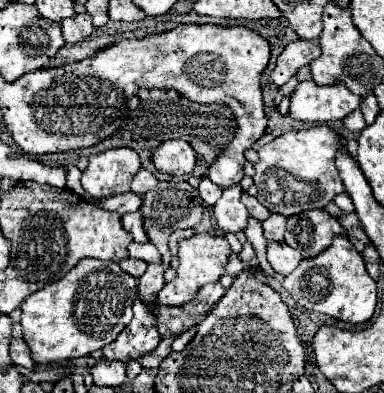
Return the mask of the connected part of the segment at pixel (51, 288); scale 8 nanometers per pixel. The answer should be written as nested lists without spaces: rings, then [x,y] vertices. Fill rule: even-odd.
[[[85,258],[59,282],[49,284],[43,290],[37,290],[35,294],[27,296],[27,300],[23,300],[21,304],[21,326],[23,326],[23,340],[29,344],[35,364],[59,364],[65,360],[89,356],[93,350],[111,344],[133,318],[131,306],[135,294],[137,294],[137,280],[125,274],[119,268],[119,264],[109,260],[105,262]]]

